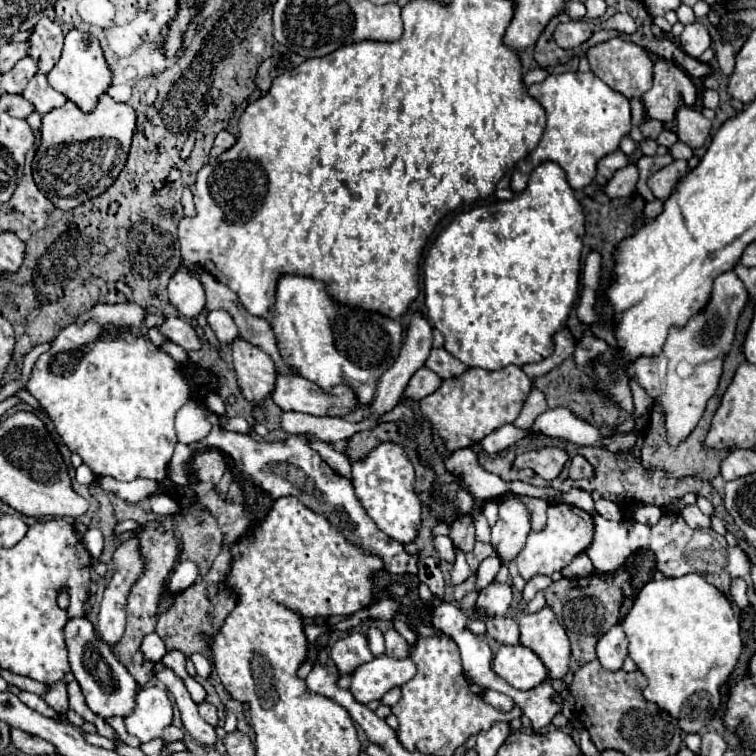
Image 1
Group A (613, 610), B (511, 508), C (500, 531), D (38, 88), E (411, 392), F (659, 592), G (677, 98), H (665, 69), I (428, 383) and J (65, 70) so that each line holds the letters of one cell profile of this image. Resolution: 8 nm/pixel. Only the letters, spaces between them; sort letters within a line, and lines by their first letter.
A
B C
D
E I
F
G H
J

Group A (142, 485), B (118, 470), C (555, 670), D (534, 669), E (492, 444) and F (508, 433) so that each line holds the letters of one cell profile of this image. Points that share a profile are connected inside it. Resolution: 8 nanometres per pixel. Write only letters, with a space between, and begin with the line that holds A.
A
B
C
D
E F

